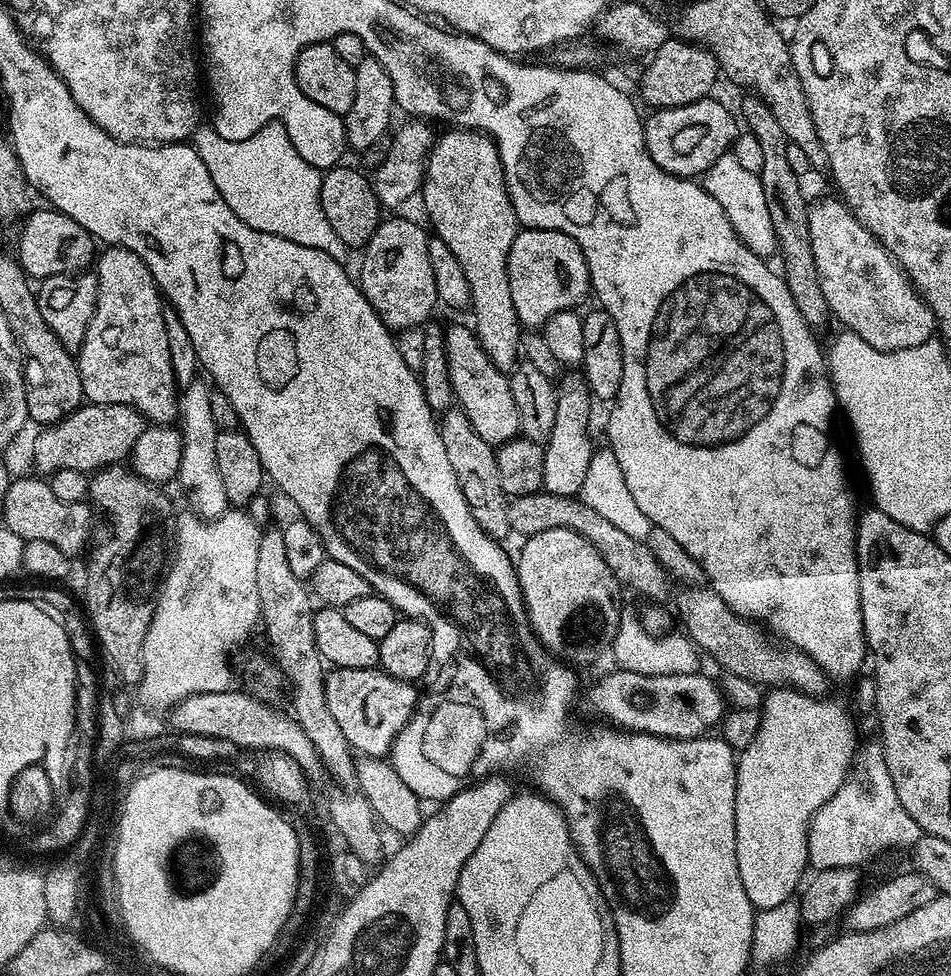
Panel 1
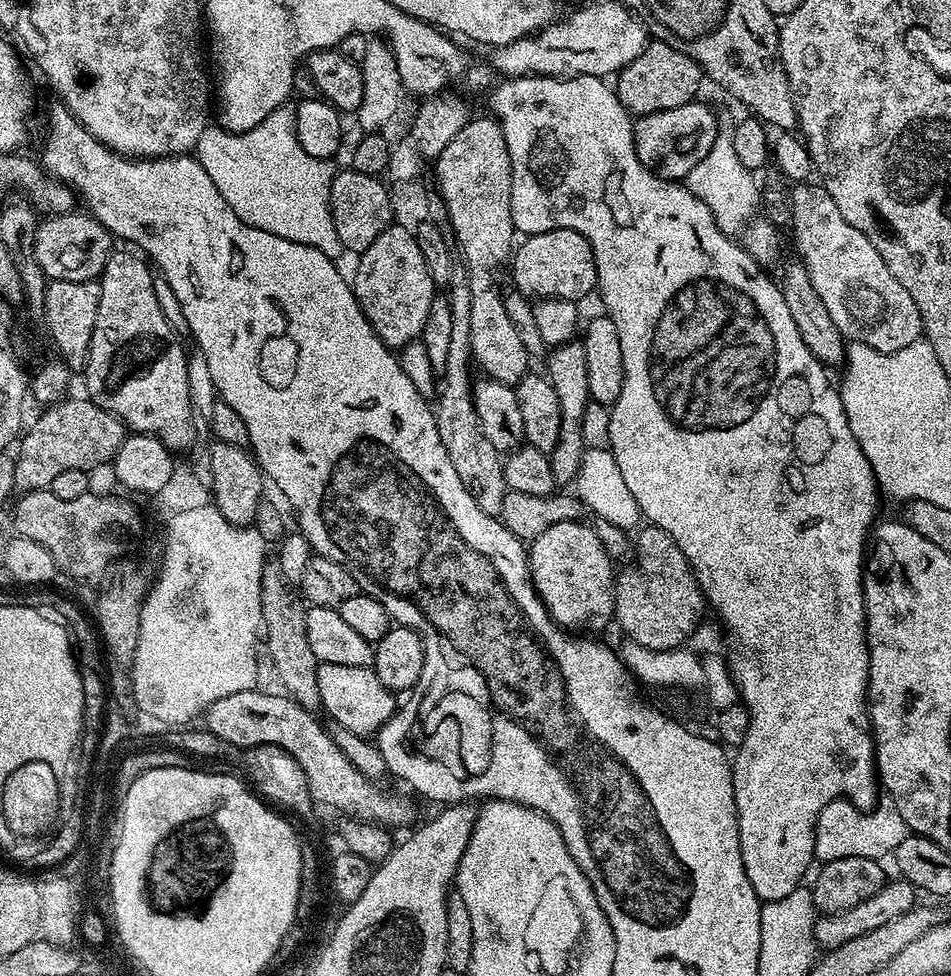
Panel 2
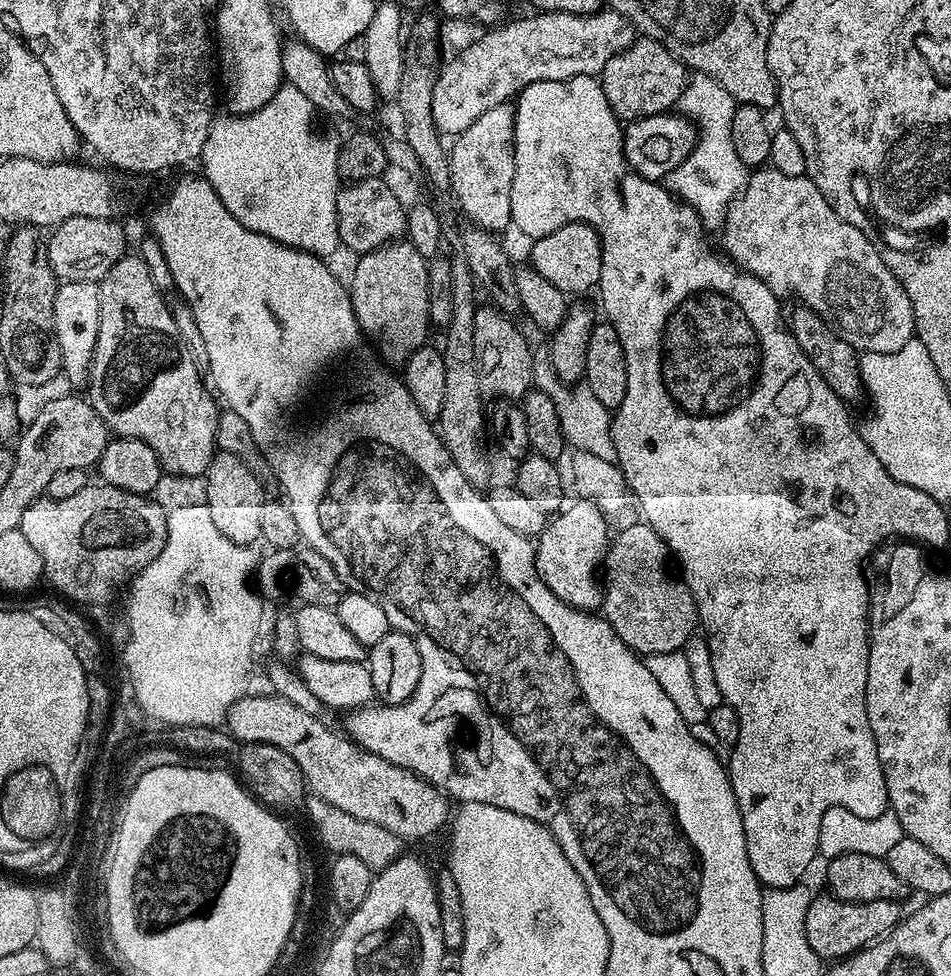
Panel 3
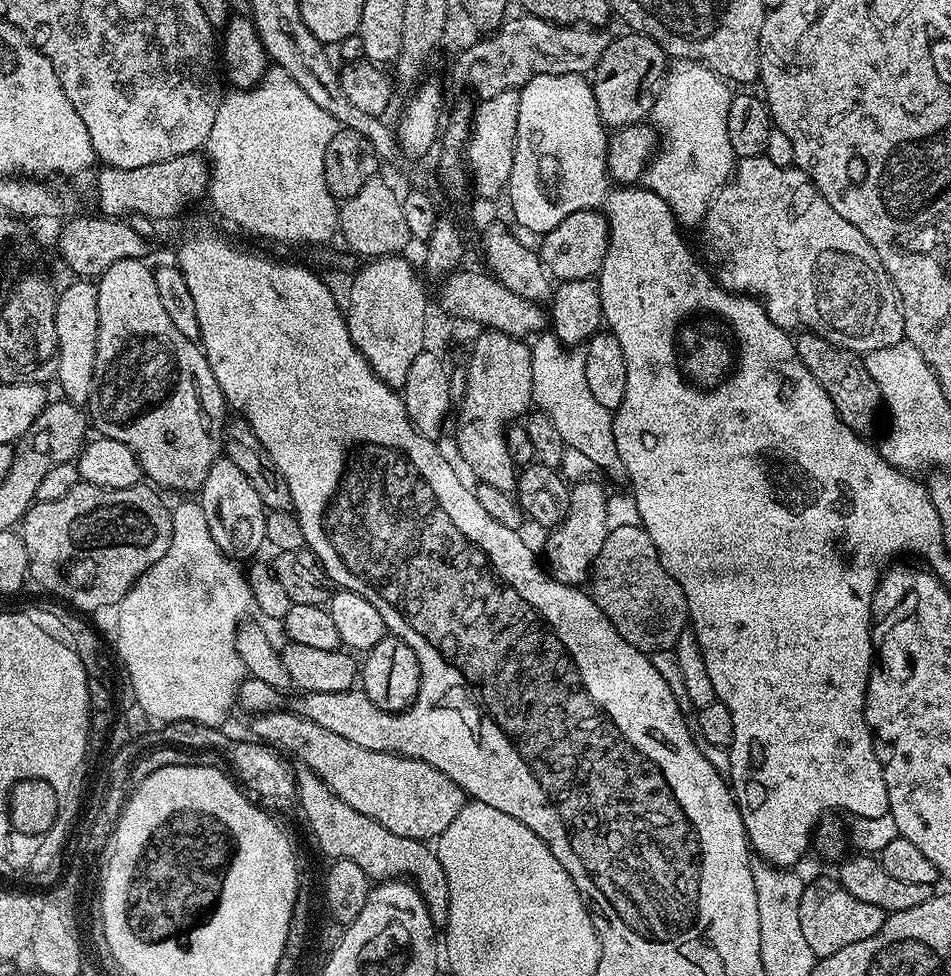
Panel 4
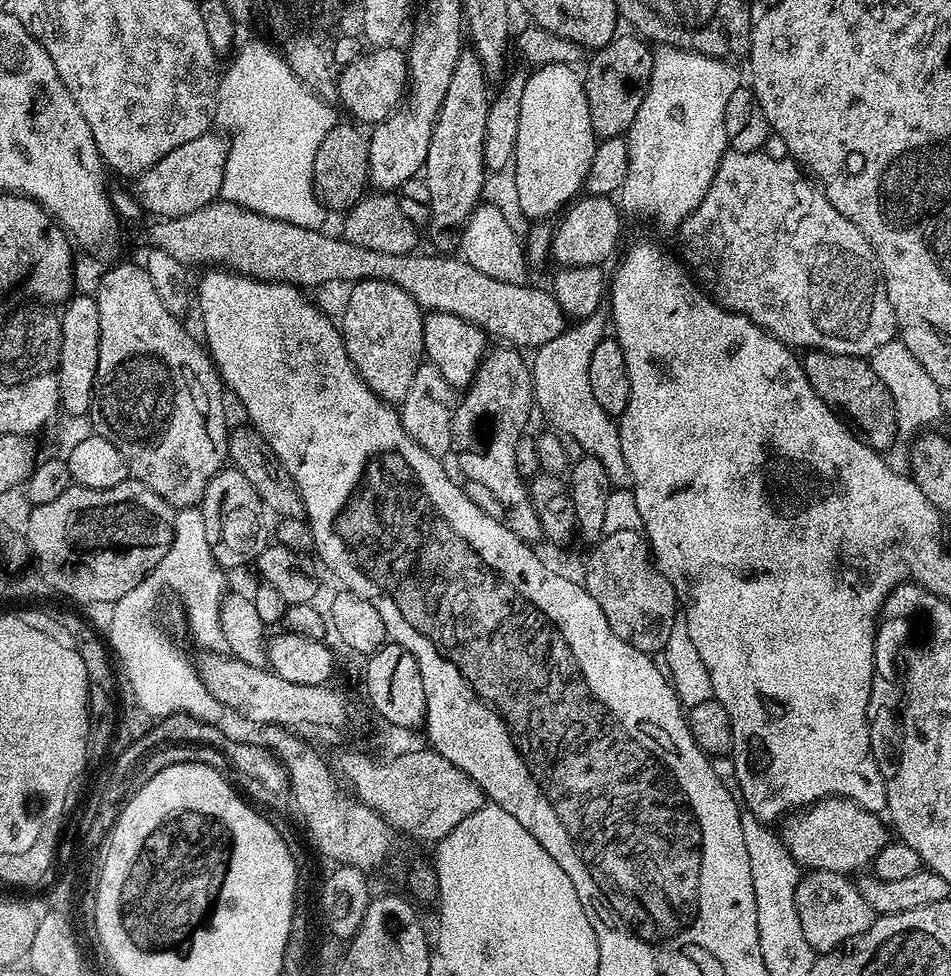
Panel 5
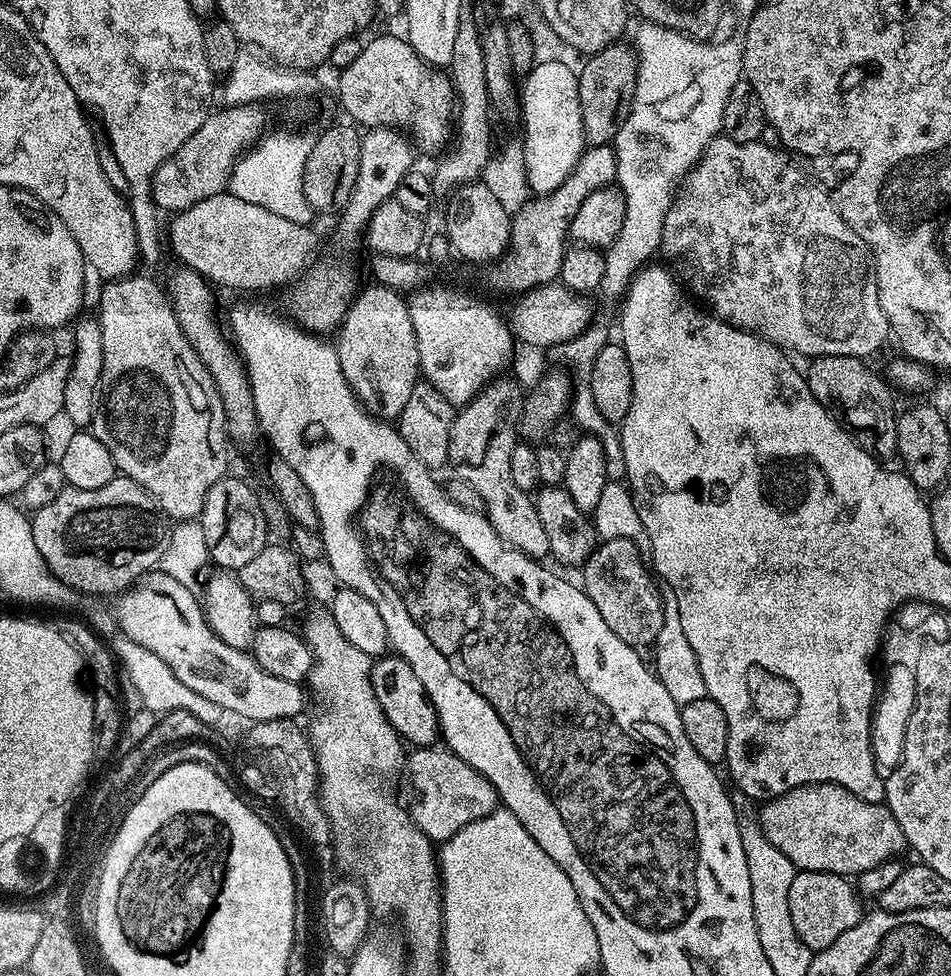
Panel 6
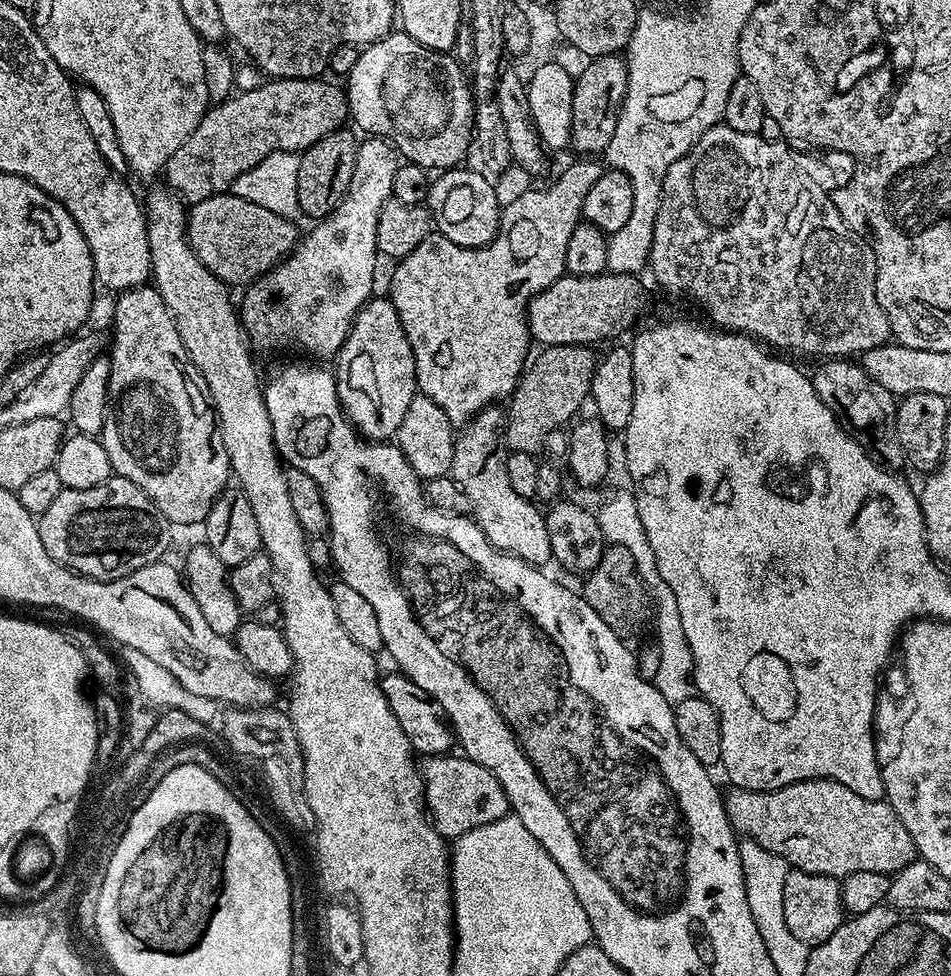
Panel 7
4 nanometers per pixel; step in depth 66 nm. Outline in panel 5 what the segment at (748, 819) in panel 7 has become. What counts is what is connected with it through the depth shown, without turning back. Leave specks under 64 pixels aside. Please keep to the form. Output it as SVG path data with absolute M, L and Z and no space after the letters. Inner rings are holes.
M828 796L783 817L778 835L801 869L853 874L852 872L859 873L867 869L878 850L882 850L889 843L889 829L885 821L880 819L877 813L858 806L845 796Z

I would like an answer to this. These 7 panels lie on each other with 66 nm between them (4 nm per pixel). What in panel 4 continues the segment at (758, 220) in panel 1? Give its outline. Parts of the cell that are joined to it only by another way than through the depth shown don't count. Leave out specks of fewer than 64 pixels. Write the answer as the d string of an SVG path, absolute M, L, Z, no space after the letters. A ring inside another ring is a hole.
M691 60L675 61L664 82L664 89L655 93L650 120L657 133L668 139L668 145L659 149L642 177L642 184L661 196L671 206L677 221L687 226L698 223L707 212L709 215L714 204L712 195L733 179L738 157L730 146L726 118L734 88L714 70Z

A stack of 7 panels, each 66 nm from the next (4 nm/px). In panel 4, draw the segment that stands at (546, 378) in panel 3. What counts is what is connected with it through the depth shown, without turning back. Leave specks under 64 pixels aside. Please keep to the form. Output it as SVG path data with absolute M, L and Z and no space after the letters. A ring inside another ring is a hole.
M550 332L535 337L531 345L531 387L533 405L546 413L562 438L565 447L581 451L596 468L604 472L616 486L625 485L628 471L622 462L613 434L613 411L600 405L587 385L585 354L583 349L563 345Z

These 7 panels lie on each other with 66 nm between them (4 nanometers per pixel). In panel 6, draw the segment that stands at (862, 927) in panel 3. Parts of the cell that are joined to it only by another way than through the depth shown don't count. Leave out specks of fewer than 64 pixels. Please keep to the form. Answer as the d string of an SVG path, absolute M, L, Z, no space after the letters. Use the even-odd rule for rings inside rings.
M797 871L790 886L790 918L794 918L794 930L798 930L798 938L802 938L813 953L830 946L830 942L835 942L850 930L850 926L860 921L860 903L862 900L853 881L838 874Z

